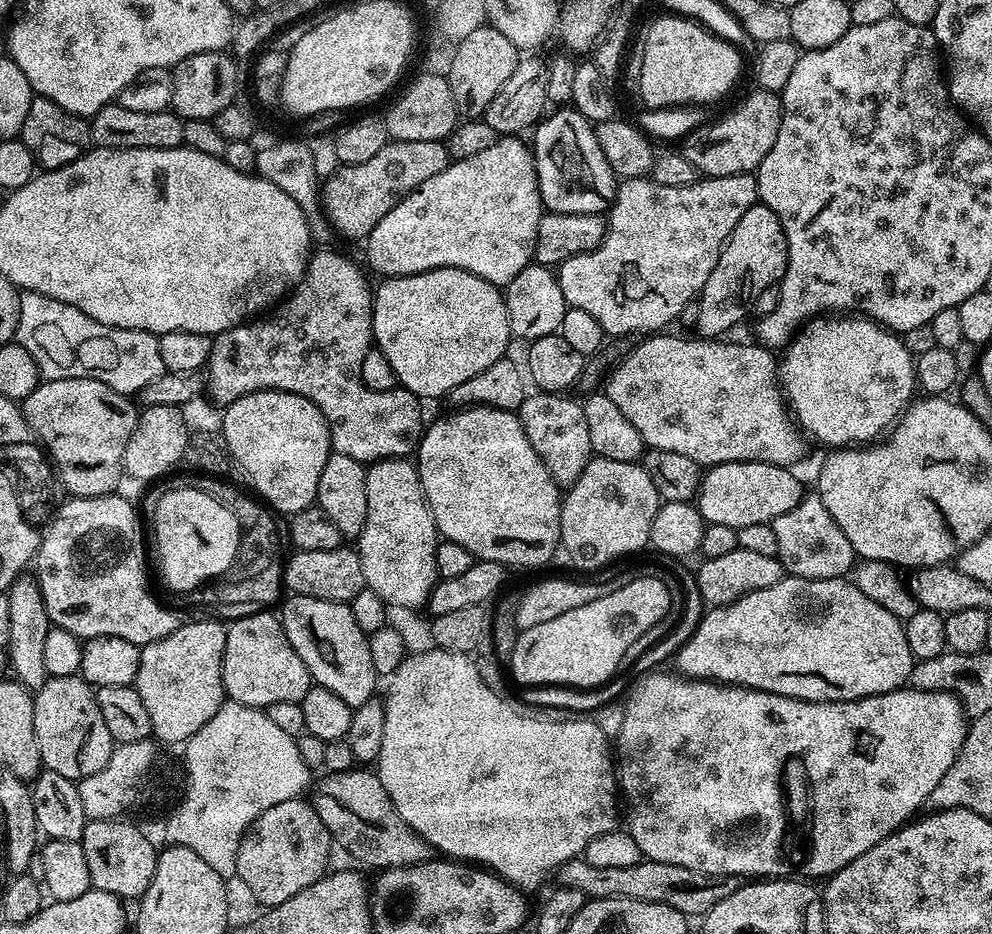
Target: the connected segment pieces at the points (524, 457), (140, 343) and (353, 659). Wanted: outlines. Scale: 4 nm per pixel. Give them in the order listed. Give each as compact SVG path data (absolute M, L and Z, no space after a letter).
M460 406L457 412L452 412L449 416L440 416L436 421L429 423L425 427L420 437L420 447L414 453L414 463L416 471L420 474L420 485L424 491L424 500L428 503L428 509L432 512L432 517L436 523L437 533L443 539L450 542L458 542L458 546L466 546L470 554L476 560L489 560L498 562L505 566L513 564L516 568L540 568L552 555L556 548L561 547L560 543L560 506L562 503L562 488L556 483L555 478L546 470L542 458L530 446L530 438L526 438L526 430L520 424L520 417L516 412L507 412L501 408L490 408L487 406Z
M20 292L20 309L14 340L15 343L21 344L26 354L30 354L44 380L94 378L94 382L106 382L110 390L118 390L122 395L131 397L133 394L139 394L146 386L150 386L150 382L165 373L162 353L158 351L159 335L142 330L102 326L102 322L94 322L90 314L82 314L82 310L66 302L58 302L37 292Z
M289 595L287 599L278 608L280 624L284 627L286 638L290 638L290 646L298 650L298 658L306 662L313 685L330 690L330 694L338 694L338 698L352 709L377 695L378 677L374 662L370 662L368 636L358 622L354 622L351 607L326 602L322 598Z

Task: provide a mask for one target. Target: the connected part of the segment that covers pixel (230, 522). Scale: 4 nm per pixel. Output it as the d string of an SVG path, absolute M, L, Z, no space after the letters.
M173 486L157 498L156 509L152 512L152 528L156 531L160 572L176 592L192 592L199 584L207 585L223 576L236 561L242 535L238 518L234 518L226 506L214 502L210 494L202 494L202 490L179 486Z

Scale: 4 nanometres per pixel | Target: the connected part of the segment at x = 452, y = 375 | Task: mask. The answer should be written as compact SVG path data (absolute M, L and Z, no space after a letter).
M435 268L409 276L390 276L379 281L372 293L372 339L375 347L386 356L399 387L416 396L447 397L454 386L462 386L474 374L482 374L486 366L509 355L508 343L514 337L506 314L503 291L497 285L457 268Z

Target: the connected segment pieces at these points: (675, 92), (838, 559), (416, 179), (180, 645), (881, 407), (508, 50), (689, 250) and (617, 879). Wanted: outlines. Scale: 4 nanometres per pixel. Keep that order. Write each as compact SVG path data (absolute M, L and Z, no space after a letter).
M661 14L644 36L646 54L642 54L642 78L638 99L644 103L645 109L674 108L677 106L690 106L703 104L709 106L715 100L720 100L736 84L740 76L741 49L726 42L722 37L709 32L703 25L685 16Z
M819 495L801 496L792 510L786 510L786 514L774 518L771 525L778 537L778 559L787 575L801 576L807 580L838 580L853 571L854 553L850 538L846 538L838 522L830 518L830 510L822 506Z
M392 140L386 146L382 146L382 150L378 150L378 154L370 158L370 162L358 162L337 167L337 172L325 184L323 181L323 211L332 228L341 237L344 235L349 236L352 240L363 241L372 233L374 226L378 226L378 222L382 222L382 218L386 218L386 214L390 214L390 210L398 206L398 202L405 200L415 188L422 186L426 178L434 178L434 174L442 174L442 170L446 170L449 163L448 145L443 140L431 140L430 142Z
M200 620L197 624L184 622L166 634L166 638L141 647L134 686L150 714L152 736L160 744L183 745L210 722L224 703L222 658L227 633L227 627L216 620Z
M863 314L817 315L795 333L782 355L778 360L778 384L795 423L832 450L864 446L883 437L913 403L912 391L918 388L914 357L906 350L903 339Z
M485 26L470 30L470 34L457 47L450 74L447 76L457 113L464 118L483 117L486 106L490 106L490 102L494 102L494 97L498 95L498 90L506 86L506 81L510 79L510 74L514 74L516 64L521 58L514 42L510 42L506 34L498 34L496 28Z
M743 172L742 174L730 174L729 176L709 176L697 179L695 184L690 186L662 186L651 178L641 178L638 180L620 180L616 189L616 197L612 199L612 207L606 213L606 227L604 237L599 246L592 252L583 252L577 256L571 256L566 262L558 265L558 275L562 286L562 298L568 303L568 307L586 310L598 321L598 326L602 326L605 337L612 336L632 336L635 332L640 334L656 334L667 326L671 320L675 321L679 317L680 311L691 300L697 299L703 293L706 278L710 278L710 270L718 262L720 252L724 248L724 243L730 238L734 226L738 226L742 214L750 210L750 206L758 203L756 194L755 175Z
M582 858L566 862L559 869L559 883L565 888L582 890L585 898L593 900L605 900L620 896L623 900L641 900L642 902L658 902L678 910L683 916L689 918L702 918L726 894L730 894L738 886L737 877L715 876L714 874L702 874L698 870L686 870L686 866L674 866L670 862L654 862L641 859L634 866L613 866L598 868L590 866Z

